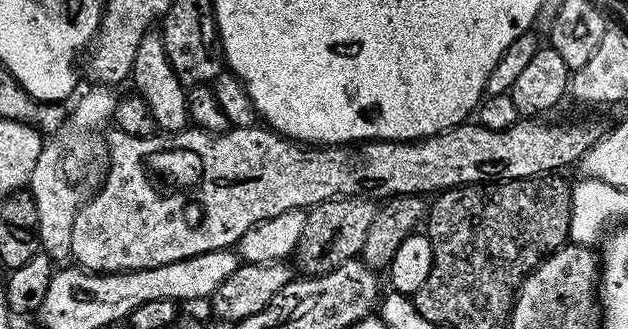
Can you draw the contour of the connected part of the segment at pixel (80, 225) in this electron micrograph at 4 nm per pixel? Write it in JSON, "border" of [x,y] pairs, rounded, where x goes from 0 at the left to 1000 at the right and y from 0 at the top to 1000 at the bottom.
{"border":[[[830,362],[818,386],[806,386],[806,398],[780,398],[780,386],[768,386],[763,374],[740,374],[723,392],[712,392],[689,416],[677,416],[672,429],[575,429],[553,441],[486,441],[467,429],[463,416],[452,416],[436,392],[425,386],[403,386],[398,392],[377,392],[369,386],[358,404],[333,404],[326,392],[301,386],[288,404],[272,410],[244,410],[221,416],[196,404],[193,392],[178,386],[170,395],[169,426],[172,444],[172,526],[166,559],[148,593],[146,608],[134,620],[123,641],[118,666],[118,726],[115,729],[113,790],[126,815],[143,830],[204,830],[210,818],[244,818],[258,812],[264,799],[283,799],[303,787],[309,775],[322,775],[328,763],[361,757],[374,748],[385,726],[385,714],[420,669],[430,669],[439,653],[459,644],[463,635],[489,638],[519,608],[535,599],[578,599],[584,593],[592,605],[616,605],[621,599],[646,599],[651,593],[694,593],[709,574],[723,574],[729,562],[763,562],[766,556],[798,550],[833,550],[838,538],[879,532],[896,502],[916,505],[930,480],[930,462],[955,426],[957,395],[941,392],[936,380],[884,380],[879,362]]]}

